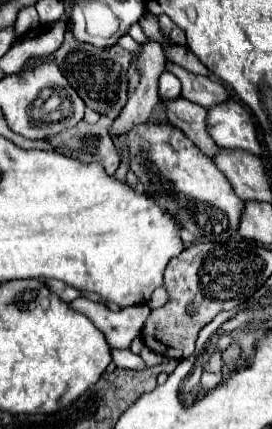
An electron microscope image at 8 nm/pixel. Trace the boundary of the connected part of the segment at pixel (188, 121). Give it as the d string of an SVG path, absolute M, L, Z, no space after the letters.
M177 96L175 100L161 100L165 104L165 114L167 120L183 130L183 134L195 144L199 146L207 156L215 154L217 144L211 140L211 136L205 130L205 118L207 118L207 110L195 102L189 102L183 96Z

